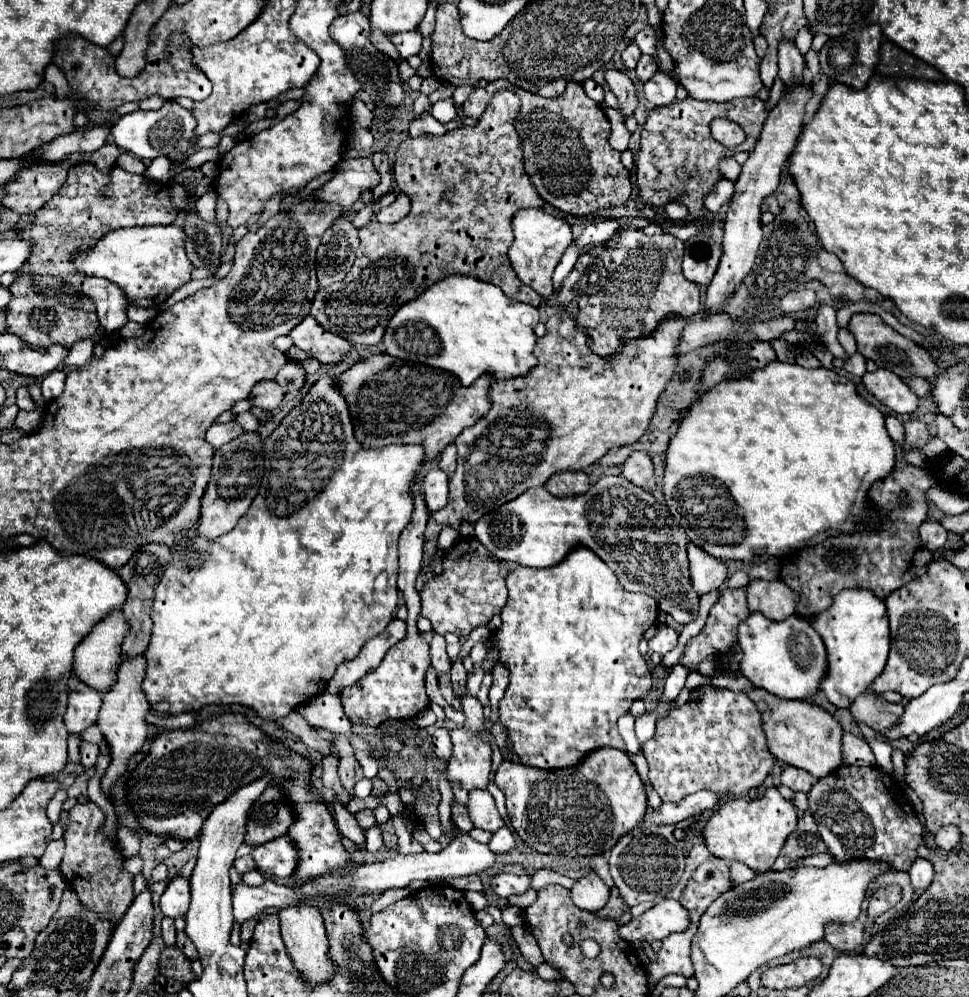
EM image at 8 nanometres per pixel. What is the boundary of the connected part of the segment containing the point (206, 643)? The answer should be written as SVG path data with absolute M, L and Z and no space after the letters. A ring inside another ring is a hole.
M325 376L321 378L305 396L301 404L297 404L285 420L275 428L275 432L265 442L265 474L263 486L259 488L257 498L253 500L247 514L239 520L239 524L223 534L219 540L203 540L203 536L195 536L191 544L175 544L171 546L171 560L167 560L163 576L155 586L153 594L153 632L149 646L145 650L145 680L141 684L143 694L147 696L153 710L163 714L181 714L181 712L199 712L203 706L209 704L241 704L253 708L259 718L263 720L279 720L293 712L297 706L313 700L321 692L325 692L327 682L331 680L335 668L347 660L359 656L363 644L383 632L387 624L393 620L397 610L397 540L403 528L411 522L413 512L413 498L409 494L409 486L419 476L423 464L423 448L421 446L385 446L385 448L363 448L355 436L351 426L351 416L343 396ZM385 572L387 574L387 588L383 592L375 590L375 578Z

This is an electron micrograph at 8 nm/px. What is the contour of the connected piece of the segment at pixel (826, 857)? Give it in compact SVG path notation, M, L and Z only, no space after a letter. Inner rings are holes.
M813 854L809 858L799 860L797 866L819 866L819 868L823 868L823 866L829 866L831 862L833 862L833 856L831 854Z

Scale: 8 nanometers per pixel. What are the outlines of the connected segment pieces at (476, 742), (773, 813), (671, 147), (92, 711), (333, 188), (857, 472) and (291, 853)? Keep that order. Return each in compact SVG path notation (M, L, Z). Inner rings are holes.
M465 696L461 698L463 712L465 712L465 724L461 728L451 730L451 744L453 744L453 756L447 766L449 780L459 780L465 790L475 790L475 788L487 788L489 782L489 770L491 770L491 748L485 744L477 732L485 732L483 724L483 706L475 696Z
M767 788L763 796L751 798L729 798L719 804L703 826L703 838L707 850L725 860L737 860L755 872L769 872L779 856L787 836L797 828L795 806L785 800L777 788Z
M685 98L683 102L673 102L663 108L655 108L641 132L641 150L637 154L637 186L643 204L651 204L655 208L665 208L669 200L679 200L689 208L693 218L703 218L709 212L703 206L703 196L721 180L717 170L719 160L725 156L733 156L739 150L751 152L763 128L767 110L763 100L759 98L739 98L729 102L701 102ZM713 118L729 118L743 126L747 140L737 148L725 148L717 140L713 140L709 124Z
M75 674L67 682L67 714L65 726L69 732L81 734L85 728L93 726L101 710L101 694L87 684L83 684Z
M369 158L343 160L337 166L335 178L331 178L323 188L315 190L315 196L327 204L333 202L341 204L343 208L351 208L365 190L373 190L379 182L381 176Z
M771 362L767 368L755 368L755 372L751 372L751 376L743 376L743 380L717 384L715 388L707 390L703 396L699 396L699 400L691 404L691 412L687 412L687 416L679 422L679 428L665 452L663 496L669 514L681 528L685 528L693 544L697 544L699 548L703 548L705 552L709 552L719 560L753 560L759 554L783 556L803 546L819 544L825 538L829 538L829 530L851 532L851 526L847 522L849 518L855 518L869 526L881 524L879 512L877 518L873 518L875 512L871 512L871 506L867 502L867 492L871 484L879 478L885 478L893 470L893 466L895 466L895 446L887 434L885 418L875 406L861 400L861 396L855 390L855 384L849 378L839 376L827 368L809 370L797 364Z
M279 836L267 844L257 846L253 852L257 868L267 874L281 878L295 874L295 864L299 864L299 854L295 852L295 842L289 836Z

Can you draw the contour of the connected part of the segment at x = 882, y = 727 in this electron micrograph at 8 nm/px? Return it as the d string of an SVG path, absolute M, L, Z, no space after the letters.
M863 692L853 704L851 704L851 716L855 720L865 722L867 726L871 726L875 732L885 734L887 728L895 726L901 716L903 716L903 708L905 702L887 702L881 696L873 694L873 692Z

